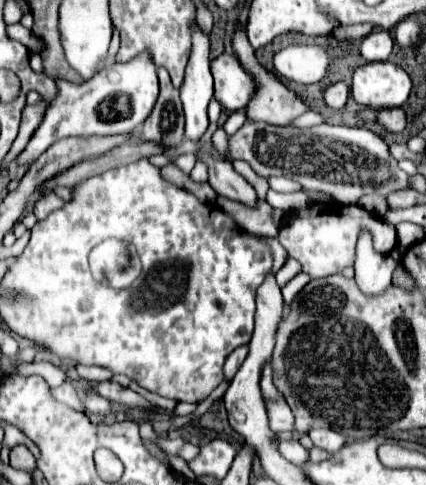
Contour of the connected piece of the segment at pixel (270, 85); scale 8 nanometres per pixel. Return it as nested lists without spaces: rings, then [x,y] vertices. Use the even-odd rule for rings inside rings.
[[[240,21],[236,23],[236,31],[234,31],[234,37],[232,37],[232,47],[234,47],[234,53],[236,53],[238,59],[240,59],[240,65],[242,65],[242,67],[252,75],[252,79],[256,81],[256,93],[252,95],[252,99],[250,99],[250,103],[248,103],[248,107],[246,107],[248,119],[252,119],[252,121],[266,121],[266,123],[272,123],[272,125],[288,125],[294,117],[302,115],[302,113],[308,109],[308,107],[296,97],[294,91],[286,89],[272,73],[268,73],[268,71],[258,63],[258,59],[256,59],[256,55],[254,55],[254,49],[252,49],[252,45],[250,45],[248,39],[246,39],[246,31],[244,31],[244,27],[242,27]]]

